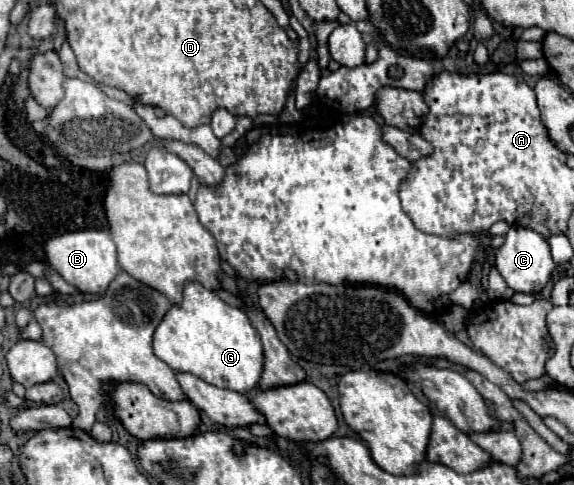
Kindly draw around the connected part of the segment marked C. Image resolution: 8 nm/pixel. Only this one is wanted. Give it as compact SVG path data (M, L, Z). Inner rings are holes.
M512 226L510 232L504 238L504 244L496 250L496 268L502 274L502 278L506 280L506 284L514 290L514 292L524 292L524 294L532 294L532 292L540 292L554 270L554 260L550 256L550 246L548 242L534 230L530 228L522 228L522 226Z

